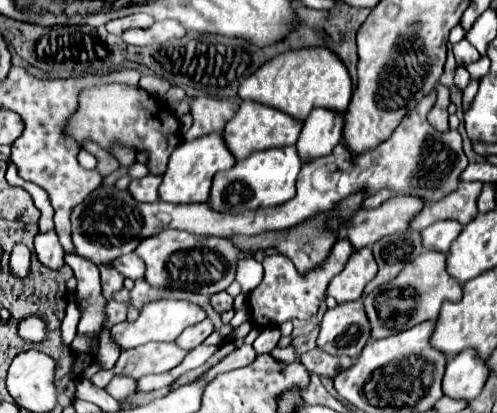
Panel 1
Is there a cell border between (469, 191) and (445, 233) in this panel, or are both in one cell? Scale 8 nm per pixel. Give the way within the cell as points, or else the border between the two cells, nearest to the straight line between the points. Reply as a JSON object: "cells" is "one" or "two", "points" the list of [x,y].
{"cells":"two","points":[[419,231],[425,230],[426,228],[428,228],[428,226],[433,226],[438,222],[446,220],[455,220],[456,222],[462,224],[463,227]]}

